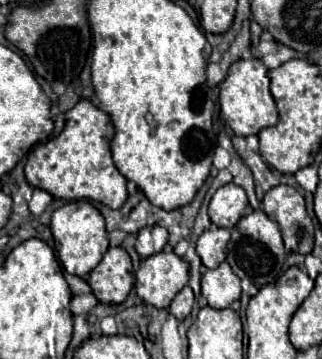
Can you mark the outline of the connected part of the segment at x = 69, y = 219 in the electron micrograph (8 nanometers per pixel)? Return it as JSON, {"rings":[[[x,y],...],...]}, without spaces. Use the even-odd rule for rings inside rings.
{"rings":[[[72,201],[62,205],[52,213],[52,223],[50,223],[54,241],[56,241],[56,251],[60,257],[60,263],[70,275],[86,277],[102,259],[104,251],[108,249],[108,231],[102,213],[88,201]]]}

